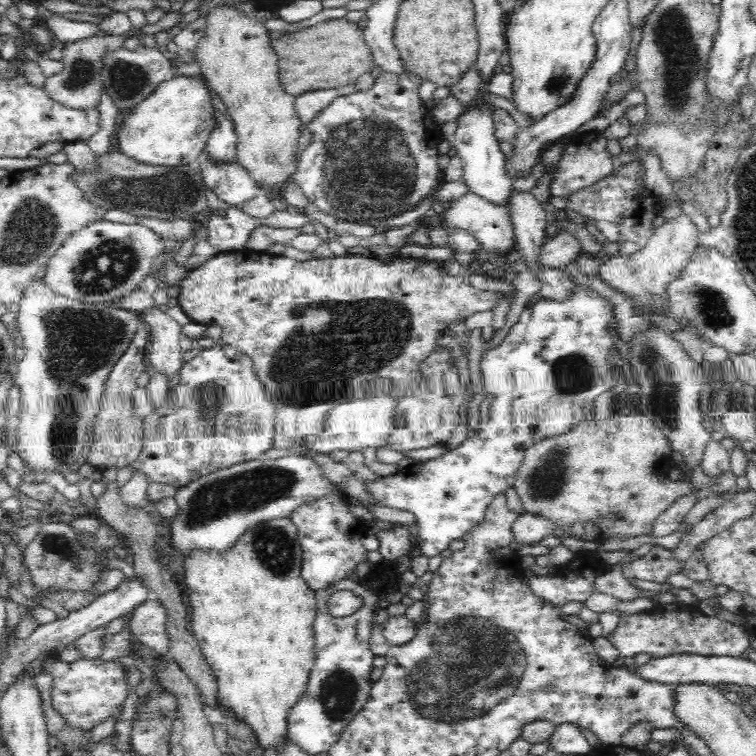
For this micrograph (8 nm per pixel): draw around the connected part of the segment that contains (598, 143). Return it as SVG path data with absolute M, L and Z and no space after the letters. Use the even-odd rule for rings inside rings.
M586 131L566 145L563 157L557 166L557 173L550 185L552 197L562 197L567 200L571 194L606 178L614 170L616 166L610 159L610 153L606 149L607 139L603 131Z

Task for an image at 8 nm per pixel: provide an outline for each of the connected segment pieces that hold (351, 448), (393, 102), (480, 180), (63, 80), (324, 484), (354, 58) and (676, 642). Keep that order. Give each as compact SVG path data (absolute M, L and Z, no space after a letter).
M390 384L388 386L391 389L387 392L378 392L378 396L371 395L370 398L364 398L364 400L338 404L328 413L324 430L309 436L306 440L308 450L322 454L334 453L335 450L347 450L348 453L352 453L365 447L378 449L384 446L388 440L388 432L392 428L390 408L394 406L395 397L392 386Z
M384 70L380 76L376 76L374 85L365 92L356 91L347 96L337 96L337 98L324 108L306 128L311 136L310 144L304 152L298 154L296 170L293 179L299 186L300 193L305 196L305 200L310 202L311 207L321 210L330 215L334 221L350 221L353 223L365 223L367 220L384 220L387 217L399 215L407 210L416 207L421 200L424 200L428 194L432 194L441 185L439 167L439 144L446 140L441 131L441 125L436 123L432 117L431 110L428 110L420 99L419 87L410 80L408 72L388 72Z
M491 105L480 108L476 112L463 111L458 119L458 128L449 141L461 158L462 176L460 179L464 179L466 189L500 207L507 207L507 200L514 190L514 184L504 169L505 156L498 146L499 140L496 138L491 118L493 110L494 107Z
M134 27L124 35L104 35L91 38L84 38L74 43L62 45L63 70L58 74L46 77L44 90L48 96L55 102L74 109L92 109L98 107L100 103L100 90L102 89L102 79L100 79L100 70L102 70L102 61L100 56L107 51L114 51L124 47L124 42L130 37L136 37L138 30Z
M288 455L278 460L259 458L222 468L177 490L178 516L168 523L171 544L180 553L192 548L230 548L236 538L259 523L287 518L302 503L328 495L337 489L306 455Z
M346 17L319 22L306 30L286 34L279 39L270 39L269 46L278 57L278 78L282 89L295 97L313 90L354 85L357 78L370 73L374 65L362 28L349 22Z
M678 602L677 604L658 604L648 612L621 616L616 630L607 639L619 650L619 654L625 658L636 656L640 652L650 654L651 658L662 658L673 654L739 657L740 654L750 648L750 638L744 626L732 624L719 616L705 615L697 606Z

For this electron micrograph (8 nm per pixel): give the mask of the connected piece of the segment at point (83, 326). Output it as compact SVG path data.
M32 278L24 286L18 302L20 308L18 316L14 319L16 327L13 332L22 336L24 358L20 364L14 365L12 371L13 383L20 387L16 448L20 459L30 463L34 471L44 474L52 471L66 476L84 460L88 443L86 426L100 408L104 382L114 362L126 352L141 320L136 312L120 309L114 304L109 305L106 311L99 309L79 312L74 306L70 306L68 298L60 298L58 293L46 286L43 279L38 278Z

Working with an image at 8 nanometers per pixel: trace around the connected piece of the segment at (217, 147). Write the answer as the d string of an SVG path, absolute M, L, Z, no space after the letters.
M213 106L213 128L205 146L205 151L214 162L236 161L236 131L226 116L222 116Z

